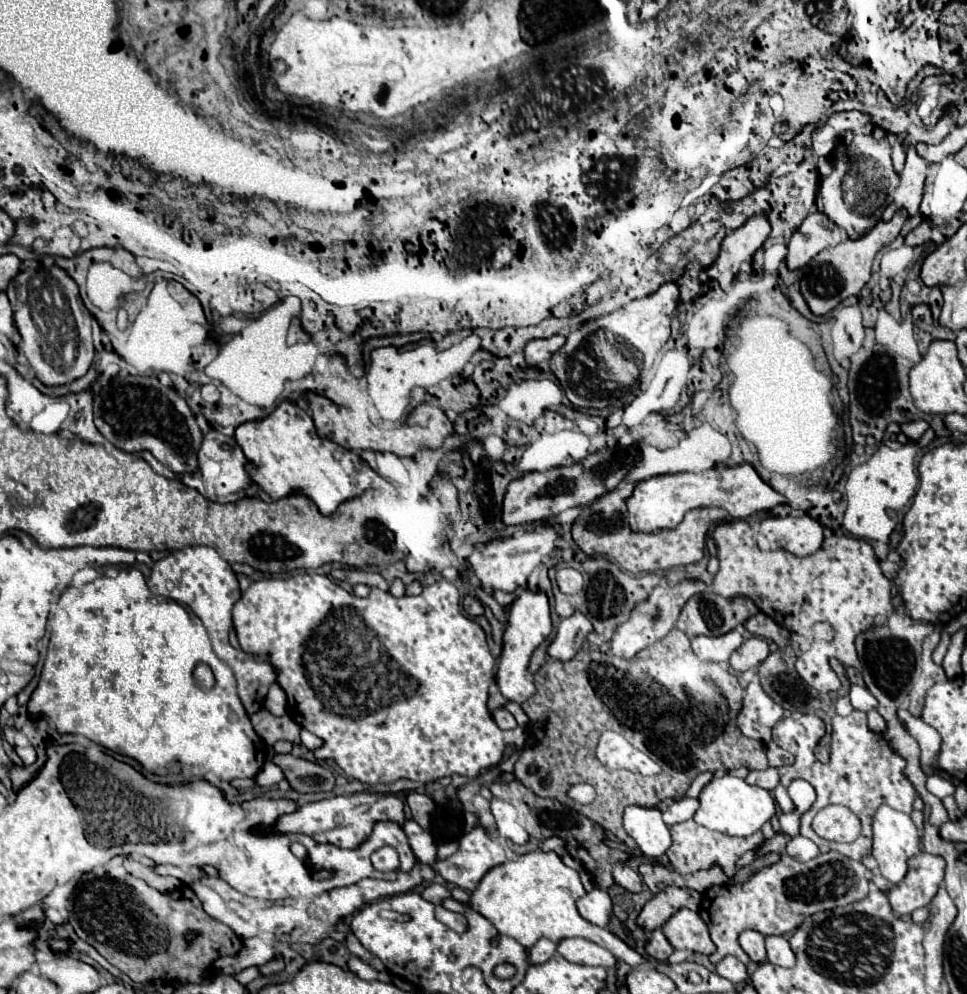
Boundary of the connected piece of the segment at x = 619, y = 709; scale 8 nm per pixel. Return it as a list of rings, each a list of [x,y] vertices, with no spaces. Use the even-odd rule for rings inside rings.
[[[679,629],[669,631],[661,641],[645,647],[635,659],[629,661],[601,651],[579,651],[571,661],[555,661],[547,657],[547,663],[539,669],[539,673],[535,673],[533,679],[537,693],[521,707],[531,723],[531,745],[537,747],[523,749],[519,761],[515,763],[515,777],[529,787],[529,767],[535,765],[539,773],[539,797],[553,797],[583,813],[605,831],[621,839],[629,849],[635,849],[637,843],[625,833],[621,823],[625,805],[617,809],[617,803],[629,801],[629,805],[659,805],[667,797],[681,799],[699,773],[739,767],[747,767],[749,771],[769,767],[765,745],[757,739],[745,737],[735,723],[743,701],[743,687],[737,677],[717,663],[701,661],[693,653],[689,637]],[[601,721],[609,723],[601,725],[601,729],[623,733],[633,747],[649,753],[651,759],[661,763],[663,771],[655,777],[641,777],[629,771],[611,771],[601,765],[595,757],[595,741],[601,731],[591,731]],[[541,745],[549,745],[549,749],[541,751]],[[553,745],[571,745],[571,753],[575,753],[573,773],[553,769],[557,767],[555,759],[553,763],[549,761]],[[545,777],[551,779],[549,787],[543,787]],[[633,781],[637,781],[637,789],[633,789]],[[575,783],[589,783],[595,787],[597,797],[591,805],[579,805],[567,797],[567,789]]]

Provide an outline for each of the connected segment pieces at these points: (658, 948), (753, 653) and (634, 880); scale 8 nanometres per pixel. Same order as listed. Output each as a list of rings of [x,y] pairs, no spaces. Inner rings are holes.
[[[657,929],[651,933],[651,937],[645,945],[645,951],[657,961],[667,961],[667,957],[673,953],[673,947],[671,947],[671,943],[667,943],[667,937],[663,935],[663,931]]]
[[[761,637],[747,639],[733,655],[731,655],[731,667],[735,671],[747,671],[757,665],[761,665],[769,655],[769,645]]]
[[[619,863],[613,867],[613,879],[617,885],[621,885],[623,889],[631,891],[631,893],[641,893],[643,881],[639,877],[637,871],[633,871],[627,863]]]

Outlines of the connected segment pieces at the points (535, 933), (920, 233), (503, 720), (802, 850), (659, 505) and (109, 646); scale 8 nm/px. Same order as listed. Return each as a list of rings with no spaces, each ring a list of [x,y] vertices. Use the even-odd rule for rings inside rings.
[[[533,851],[521,855],[513,863],[503,863],[499,867],[493,867],[481,879],[477,889],[471,893],[469,905],[485,919],[489,919],[501,935],[513,937],[527,949],[531,949],[541,937],[547,937],[553,943],[559,943],[567,937],[583,937],[605,947],[619,961],[625,961],[631,967],[645,963],[647,959],[641,957],[637,951],[633,951],[617,935],[613,935],[603,927],[591,925],[579,915],[575,907],[575,899],[583,897],[586,893],[581,885],[579,873],[569,869],[557,853]]]
[[[921,223],[919,227],[915,227],[907,237],[905,237],[905,245],[911,245],[911,247],[915,247],[915,245],[923,245],[923,243],[927,243],[931,239],[931,227],[929,227],[929,223]]]
[[[497,709],[497,711],[493,713],[493,719],[495,719],[495,723],[497,723],[501,729],[515,729],[515,727],[517,727],[515,717],[513,717],[507,709]]]
[[[797,835],[797,837],[793,837],[793,839],[787,843],[787,853],[789,853],[793,859],[805,863],[805,861],[811,861],[813,857],[817,857],[817,855],[819,855],[819,849],[817,849],[817,845],[815,845],[813,841],[809,841],[807,837]]]
[[[749,465],[737,467],[719,467],[701,473],[677,473],[677,475],[657,475],[643,479],[635,485],[631,497],[627,497],[629,527],[641,533],[659,533],[663,529],[675,529],[687,511],[697,507],[723,507],[735,519],[747,519],[757,511],[773,509],[775,505],[785,503],[785,497],[773,491],[757,471]]]
[[[125,567],[119,571],[119,575],[115,579],[109,577],[99,577],[91,583],[87,583],[85,587],[77,589],[77,587],[69,587],[61,593],[61,599],[57,603],[57,609],[53,611],[53,615],[49,617],[49,629],[51,629],[51,639],[49,639],[49,647],[47,647],[47,657],[45,657],[45,665],[39,677],[39,685],[33,691],[29,703],[27,703],[27,713],[33,719],[45,717],[49,721],[53,721],[53,725],[57,727],[59,733],[75,733],[75,735],[83,735],[87,739],[91,739],[93,743],[107,747],[115,753],[121,753],[125,757],[135,759],[143,769],[147,769],[149,773],[153,773],[153,769],[157,765],[165,765],[169,761],[179,761],[181,765],[187,765],[191,769],[191,773],[195,777],[205,777],[205,773],[215,773],[219,779],[223,781],[231,781],[231,779],[245,779],[245,777],[255,777],[259,773],[259,769],[265,763],[265,743],[263,739],[253,731],[253,725],[237,697],[237,687],[235,687],[235,677],[233,671],[229,669],[229,665],[221,663],[221,659],[215,655],[211,641],[207,637],[207,631],[203,627],[203,623],[195,617],[195,623],[191,621],[191,615],[187,613],[187,609],[175,601],[167,601],[161,595],[153,595],[145,583],[145,577],[141,575],[141,571],[133,569],[133,567]],[[197,663],[207,663],[213,669],[213,675],[217,679],[215,687],[211,691],[201,691],[195,681],[193,681],[193,669]]]

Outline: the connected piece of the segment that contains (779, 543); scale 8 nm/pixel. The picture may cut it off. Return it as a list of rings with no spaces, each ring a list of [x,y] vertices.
[[[809,515],[767,517],[759,525],[755,541],[761,551],[785,549],[793,555],[813,555],[823,543],[823,527]]]

